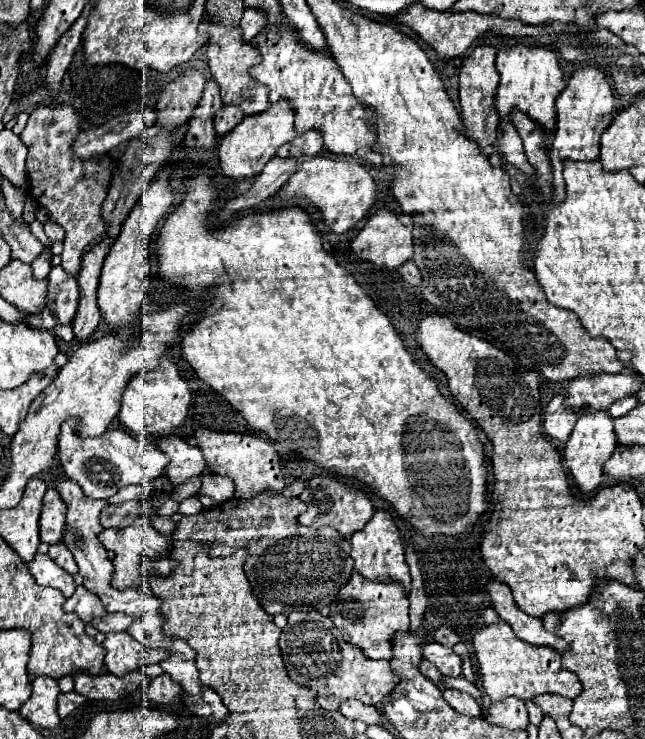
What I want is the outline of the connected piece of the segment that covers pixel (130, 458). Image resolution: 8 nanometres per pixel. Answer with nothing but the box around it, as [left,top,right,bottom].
[58,418,168,498]

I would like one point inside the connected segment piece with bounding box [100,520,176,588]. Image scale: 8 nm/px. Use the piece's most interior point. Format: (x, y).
(130, 544)

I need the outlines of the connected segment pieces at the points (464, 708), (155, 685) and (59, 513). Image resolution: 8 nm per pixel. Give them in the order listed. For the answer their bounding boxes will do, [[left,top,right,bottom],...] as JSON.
[[444,690,482,716],[144,674,182,706],[40,488,66,544]]

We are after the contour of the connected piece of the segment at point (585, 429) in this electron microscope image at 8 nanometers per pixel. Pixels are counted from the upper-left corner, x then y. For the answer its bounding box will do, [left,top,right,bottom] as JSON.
[564,412,616,492]

